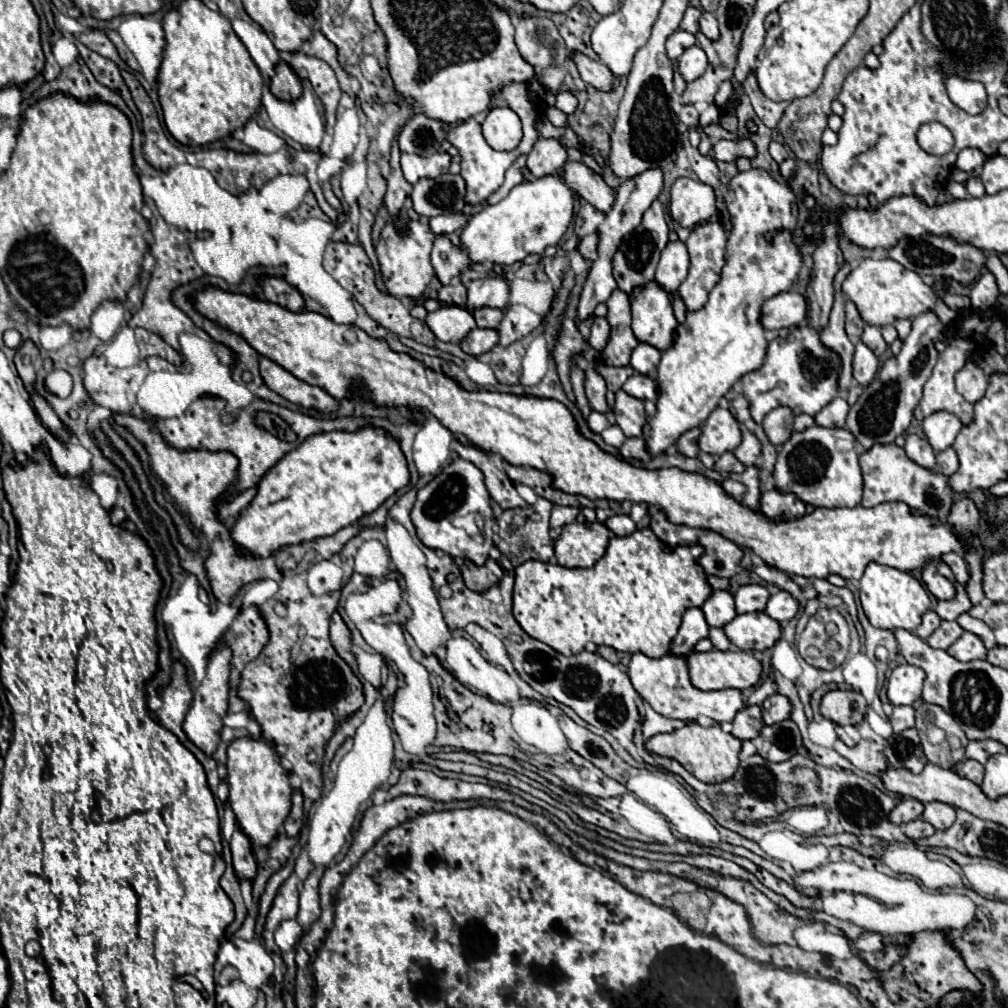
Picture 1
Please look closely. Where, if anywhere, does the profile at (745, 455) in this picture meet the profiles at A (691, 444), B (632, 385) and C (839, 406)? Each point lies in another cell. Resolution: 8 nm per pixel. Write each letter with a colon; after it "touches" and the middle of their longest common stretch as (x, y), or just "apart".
A: apart
B: apart
C: apart

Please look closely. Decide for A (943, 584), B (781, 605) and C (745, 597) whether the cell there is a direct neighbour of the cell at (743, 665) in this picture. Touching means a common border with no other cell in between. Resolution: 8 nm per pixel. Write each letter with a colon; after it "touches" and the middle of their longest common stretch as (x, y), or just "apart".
A: apart
B: apart
C: apart

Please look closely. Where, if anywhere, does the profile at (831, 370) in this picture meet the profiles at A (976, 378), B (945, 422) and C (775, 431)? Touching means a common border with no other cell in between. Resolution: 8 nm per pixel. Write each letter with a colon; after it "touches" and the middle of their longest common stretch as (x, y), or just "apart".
A: apart
B: apart
C: touches (778, 407)

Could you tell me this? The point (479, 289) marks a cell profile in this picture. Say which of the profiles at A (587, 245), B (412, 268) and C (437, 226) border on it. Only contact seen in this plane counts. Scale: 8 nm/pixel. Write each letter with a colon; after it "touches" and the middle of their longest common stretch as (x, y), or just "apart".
A: apart
B: apart
C: apart

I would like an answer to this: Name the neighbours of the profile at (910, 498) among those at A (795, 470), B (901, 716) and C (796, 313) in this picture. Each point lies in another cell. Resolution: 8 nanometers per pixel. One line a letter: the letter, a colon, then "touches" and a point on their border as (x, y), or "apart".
A: touches (861, 477)
B: apart
C: apart

